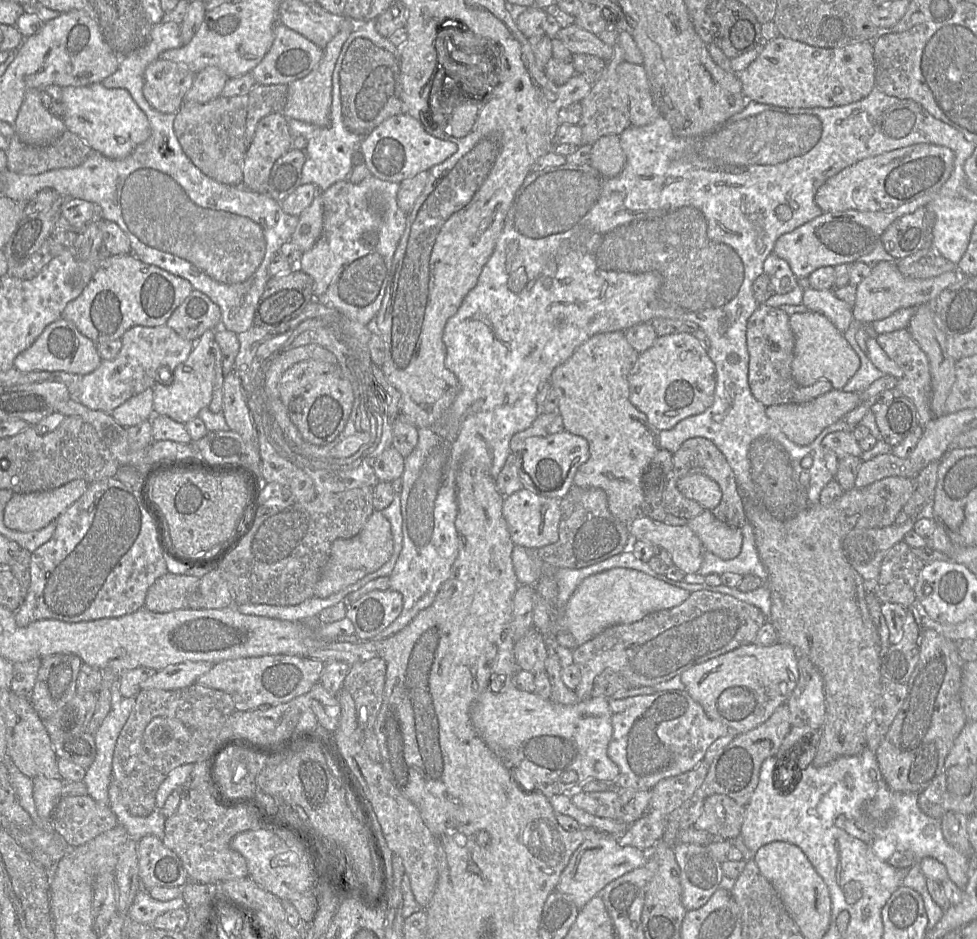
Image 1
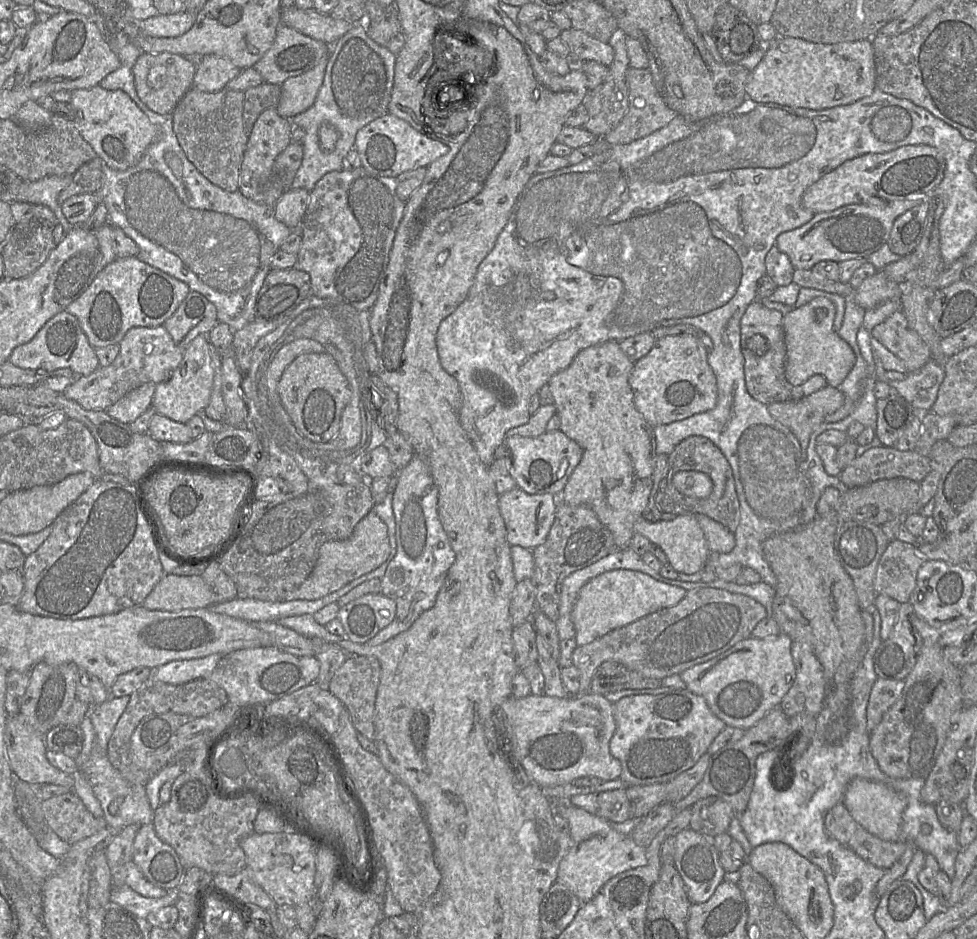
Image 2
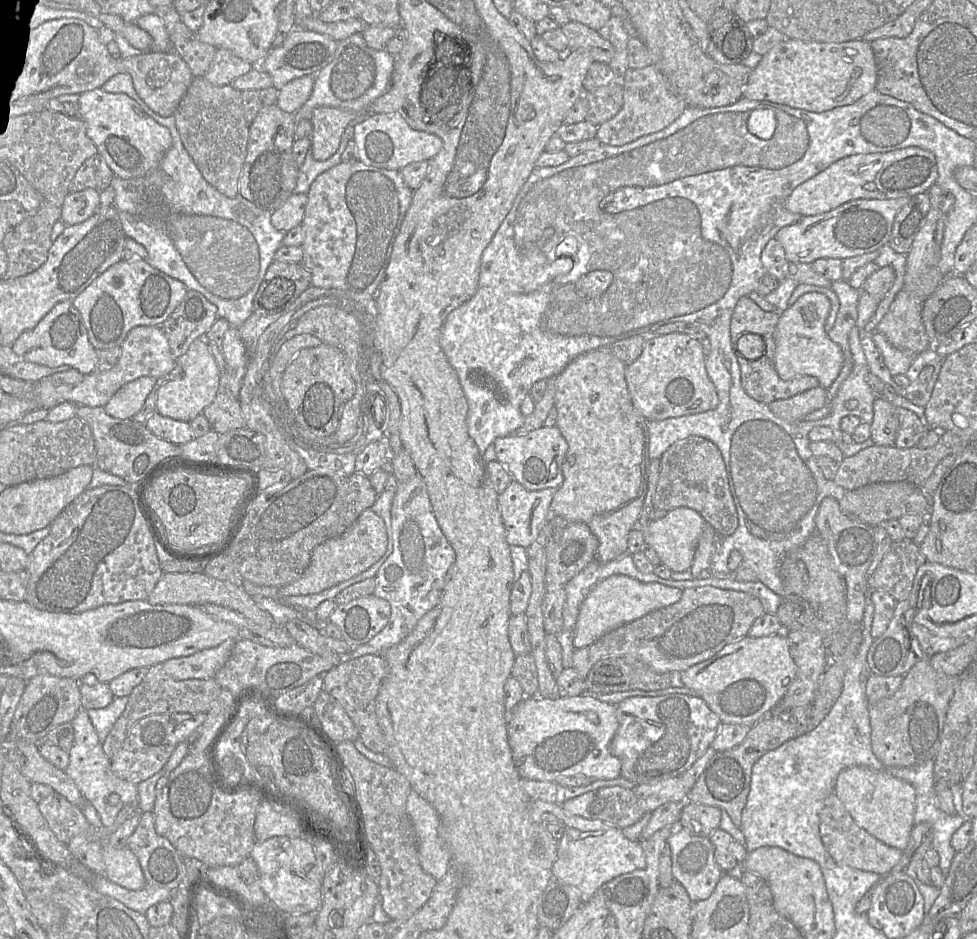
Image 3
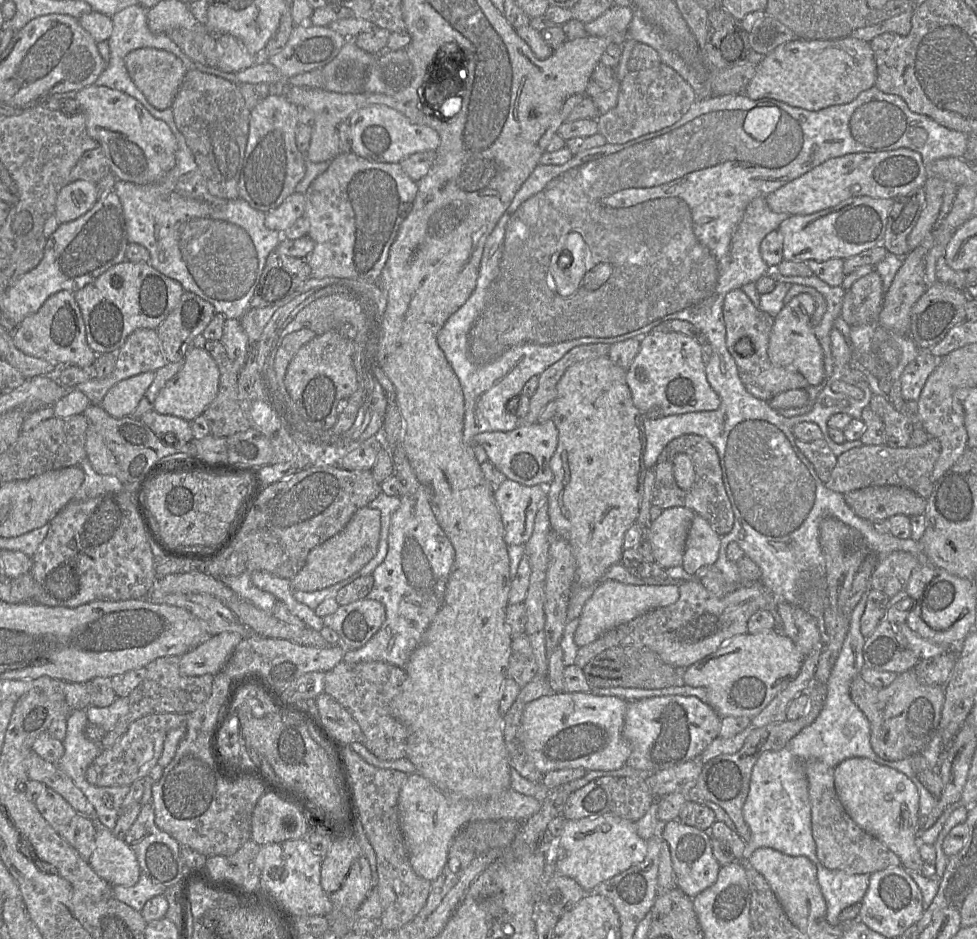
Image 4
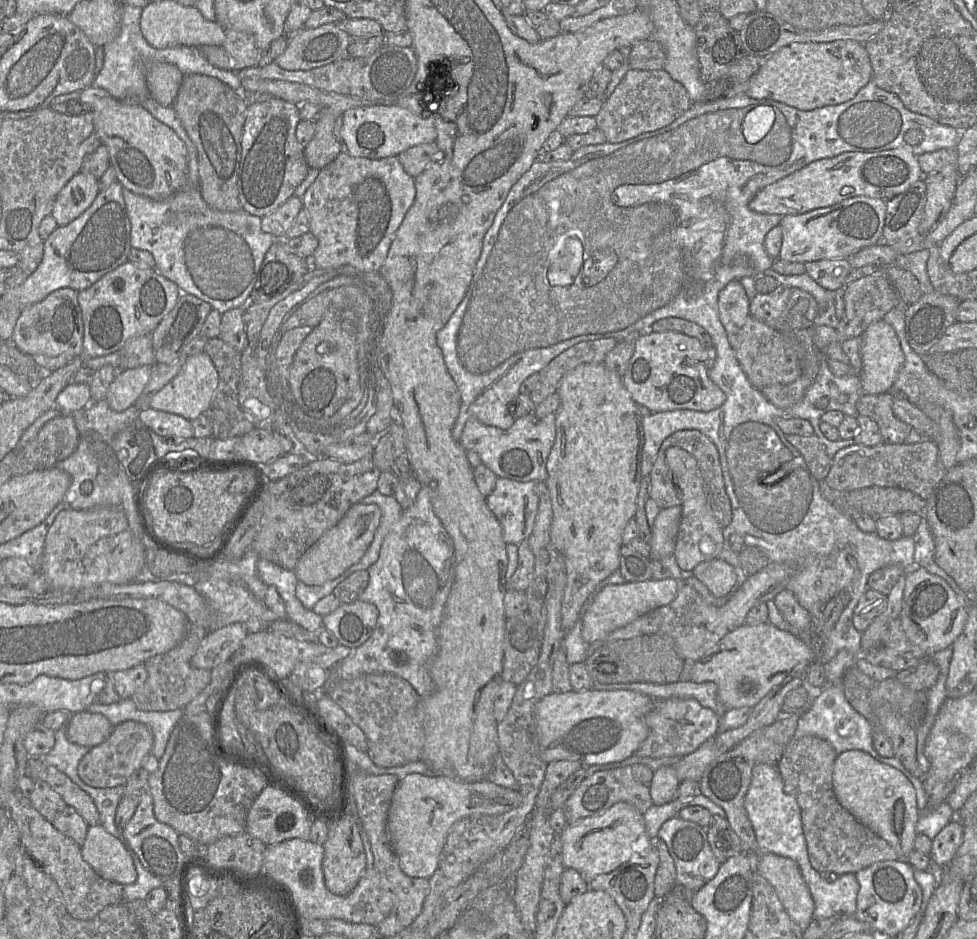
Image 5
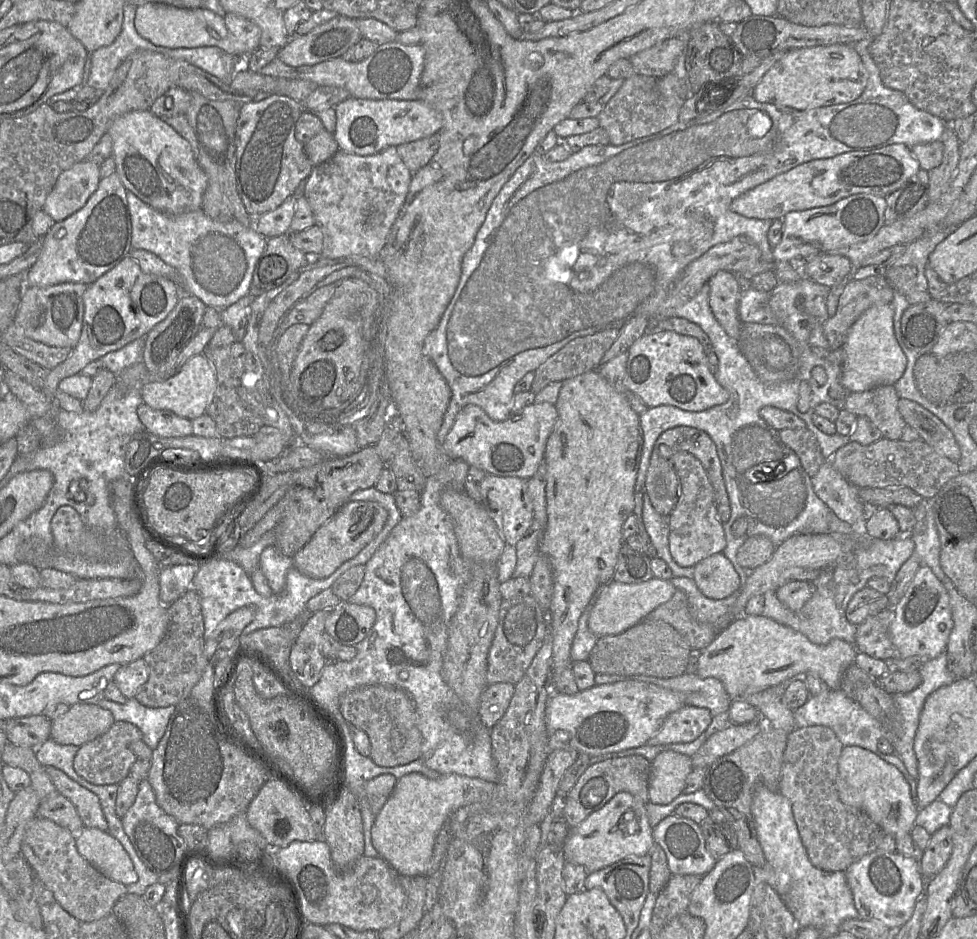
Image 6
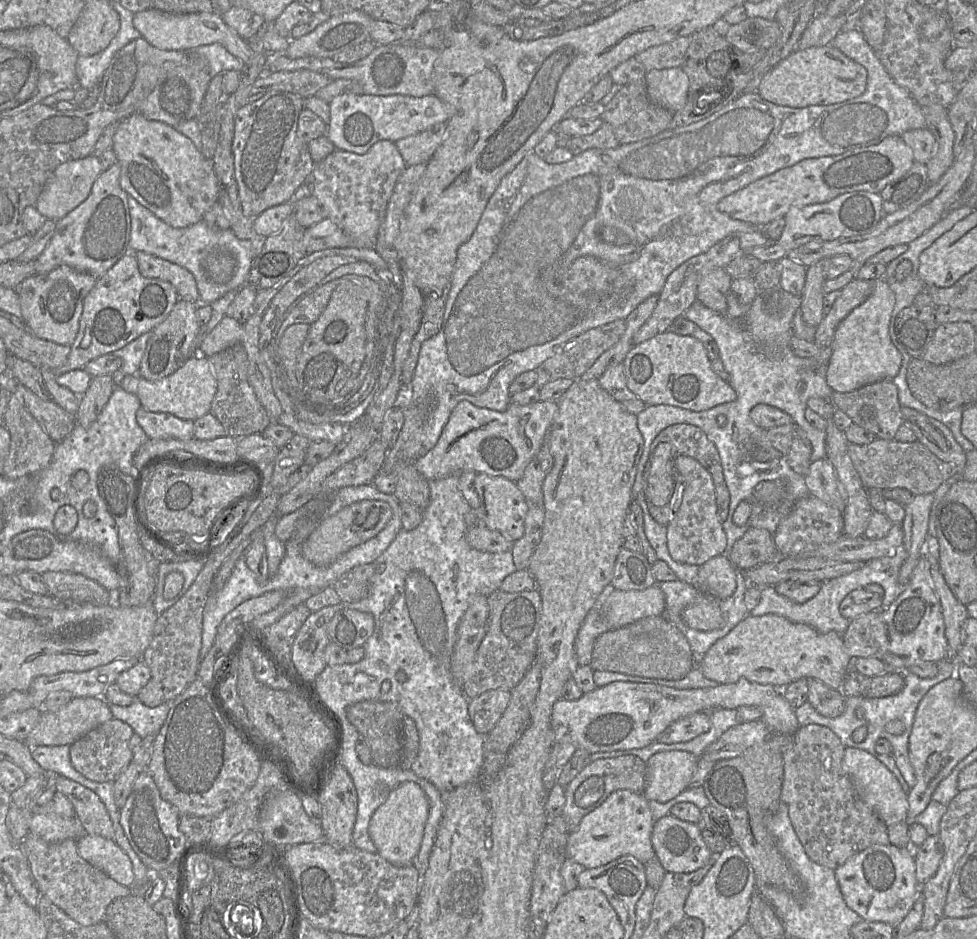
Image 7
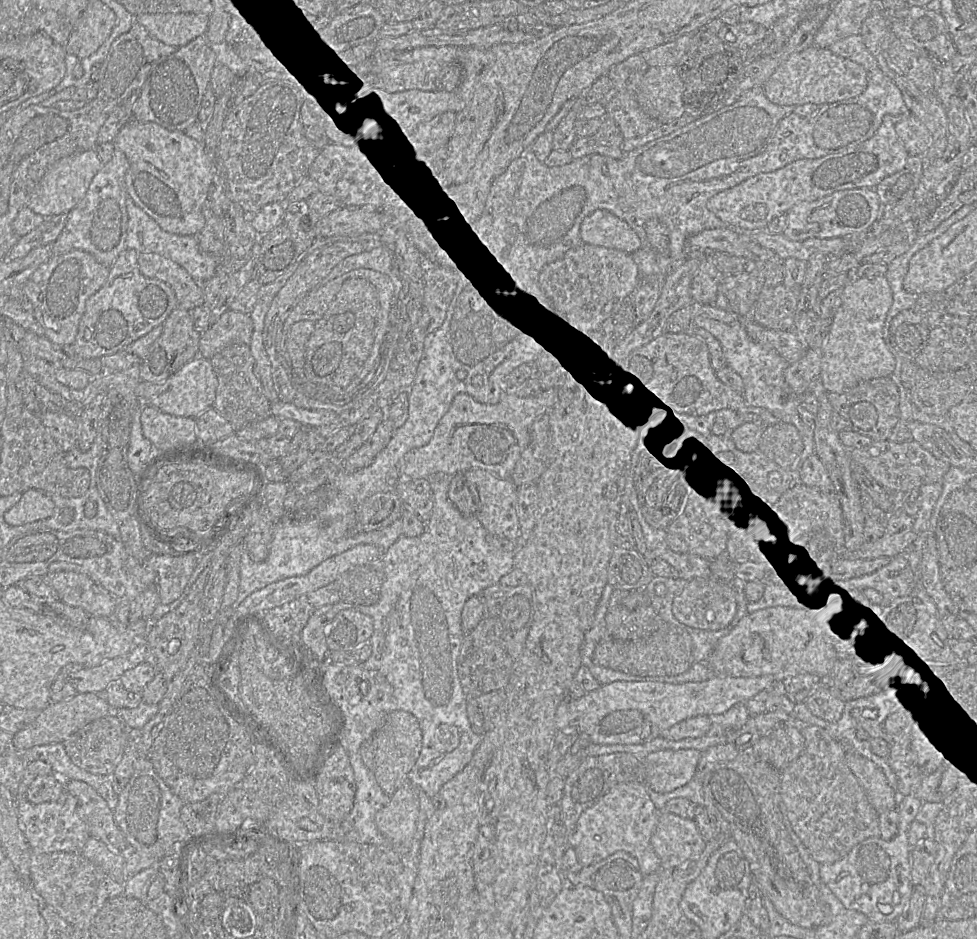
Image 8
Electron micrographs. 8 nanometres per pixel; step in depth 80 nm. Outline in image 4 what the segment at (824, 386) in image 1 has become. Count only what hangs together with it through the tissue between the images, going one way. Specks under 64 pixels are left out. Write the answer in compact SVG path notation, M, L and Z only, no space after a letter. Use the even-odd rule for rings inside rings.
M740 288L733 289L726 294L722 312L726 327L727 348L736 362L739 378L750 394L769 402L779 393L806 389L809 386L808 381L798 371L772 364L768 349L774 317L755 307Z

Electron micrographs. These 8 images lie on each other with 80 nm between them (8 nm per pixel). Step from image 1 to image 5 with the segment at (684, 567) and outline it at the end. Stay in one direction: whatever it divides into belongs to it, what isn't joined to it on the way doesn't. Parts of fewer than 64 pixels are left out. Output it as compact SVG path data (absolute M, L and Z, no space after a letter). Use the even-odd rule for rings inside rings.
M680 505L662 508L651 530L651 558L674 554L682 509Z

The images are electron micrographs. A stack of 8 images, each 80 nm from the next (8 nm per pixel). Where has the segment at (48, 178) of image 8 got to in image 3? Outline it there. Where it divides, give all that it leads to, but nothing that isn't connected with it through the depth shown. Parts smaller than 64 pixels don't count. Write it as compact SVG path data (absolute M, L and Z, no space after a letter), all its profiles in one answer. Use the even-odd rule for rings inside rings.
M93 188L69 192L62 204L60 220L75 225L90 218L98 209L100 192Z

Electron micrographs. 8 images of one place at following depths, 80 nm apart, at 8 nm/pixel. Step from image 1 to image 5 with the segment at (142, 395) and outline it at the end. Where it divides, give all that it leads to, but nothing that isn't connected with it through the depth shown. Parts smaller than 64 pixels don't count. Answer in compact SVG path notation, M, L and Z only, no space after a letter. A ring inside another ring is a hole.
M148 365L117 370L105 395L109 407L119 412L134 405L150 379L151 370Z

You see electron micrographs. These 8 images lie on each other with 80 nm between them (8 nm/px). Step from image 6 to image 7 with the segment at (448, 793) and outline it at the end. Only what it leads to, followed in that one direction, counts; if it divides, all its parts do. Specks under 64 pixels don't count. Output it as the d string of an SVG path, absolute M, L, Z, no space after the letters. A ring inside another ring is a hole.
M411 781L401 783L370 819L369 836L377 853L395 866L411 865L420 850L428 814L429 802L422 788Z

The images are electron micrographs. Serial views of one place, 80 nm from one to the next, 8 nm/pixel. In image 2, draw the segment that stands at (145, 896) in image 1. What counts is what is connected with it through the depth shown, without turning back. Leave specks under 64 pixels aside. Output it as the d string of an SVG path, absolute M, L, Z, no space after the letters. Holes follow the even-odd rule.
M127 885L113 886L110 900L140 918L147 918L148 914L166 906L175 906L179 899L178 889L168 889L165 896L148 898L133 891Z

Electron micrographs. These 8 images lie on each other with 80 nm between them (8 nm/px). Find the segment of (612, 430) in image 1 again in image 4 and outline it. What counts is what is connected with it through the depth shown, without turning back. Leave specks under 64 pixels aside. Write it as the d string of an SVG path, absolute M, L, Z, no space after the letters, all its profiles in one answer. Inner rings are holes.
M608 355L577 362L566 369L556 385L557 408L553 421L558 430L558 444L550 459L550 467L553 472L553 480L546 487L547 502L550 523L554 533L567 540L576 559L576 571L574 586L588 586L598 583L604 573L614 564L621 562L623 539L626 531L637 520L640 502L644 488L644 478L647 468L644 464L644 452L646 436L643 426L644 418L639 409L634 405L630 389L626 382L626 369L614 364Z

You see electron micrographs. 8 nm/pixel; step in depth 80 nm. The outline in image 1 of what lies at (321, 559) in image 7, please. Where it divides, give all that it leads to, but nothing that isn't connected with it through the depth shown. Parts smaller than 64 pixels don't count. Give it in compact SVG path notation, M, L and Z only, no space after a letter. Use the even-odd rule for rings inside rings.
M374 510L356 536L333 541L329 559L315 586L314 597L327 598L354 584L367 574L375 572L389 560L392 552L393 537L390 522L382 512Z

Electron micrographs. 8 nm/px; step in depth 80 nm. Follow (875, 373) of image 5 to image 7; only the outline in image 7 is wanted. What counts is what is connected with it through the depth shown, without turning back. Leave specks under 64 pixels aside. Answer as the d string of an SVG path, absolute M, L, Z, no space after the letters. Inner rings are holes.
M876 279L870 296L839 324L826 372L826 382L834 392L851 392L876 381L892 380L899 373L902 355L889 335L894 305L895 295L888 282Z

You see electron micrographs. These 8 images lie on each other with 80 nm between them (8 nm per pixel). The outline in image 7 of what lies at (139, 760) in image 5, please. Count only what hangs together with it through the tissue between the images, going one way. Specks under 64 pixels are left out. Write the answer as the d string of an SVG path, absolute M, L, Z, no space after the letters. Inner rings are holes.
M112 718L70 745L70 760L73 767L87 779L95 782L114 781L133 760L129 740L134 734L131 726Z

